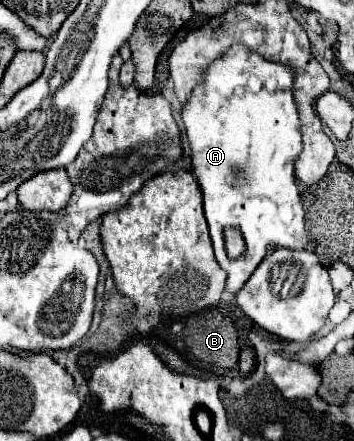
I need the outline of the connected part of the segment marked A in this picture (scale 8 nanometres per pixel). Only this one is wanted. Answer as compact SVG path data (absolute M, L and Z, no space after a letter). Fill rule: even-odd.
M233 46L221 58L217 58L205 72L205 80L193 90L187 104L183 104L183 122L191 144L193 174L203 192L203 208L209 222L215 258L223 270L227 270L227 292L235 300L237 290L245 286L259 262L265 258L269 246L283 246L291 250L307 248L305 212L301 192L295 184L293 162L301 152L299 114L293 100L293 72L285 64L269 62L247 46ZM225 228L237 228L245 238L245 254L241 258L227 258L221 232Z

